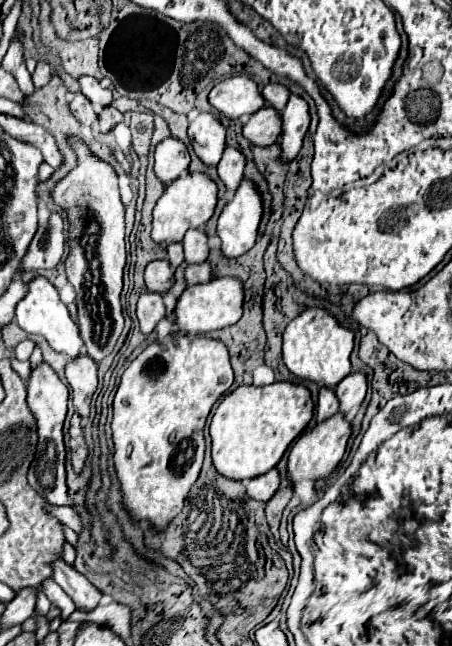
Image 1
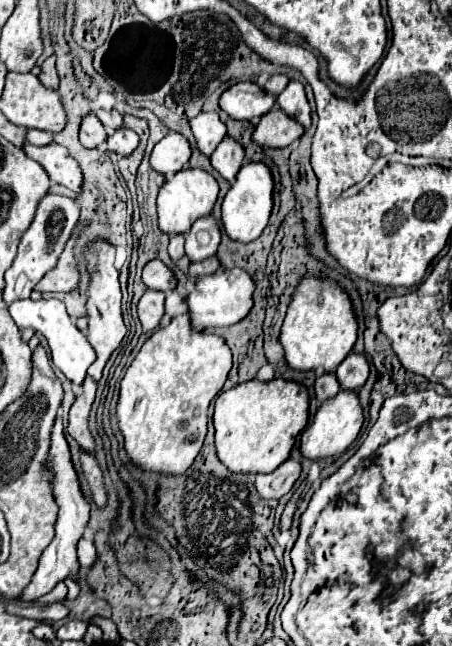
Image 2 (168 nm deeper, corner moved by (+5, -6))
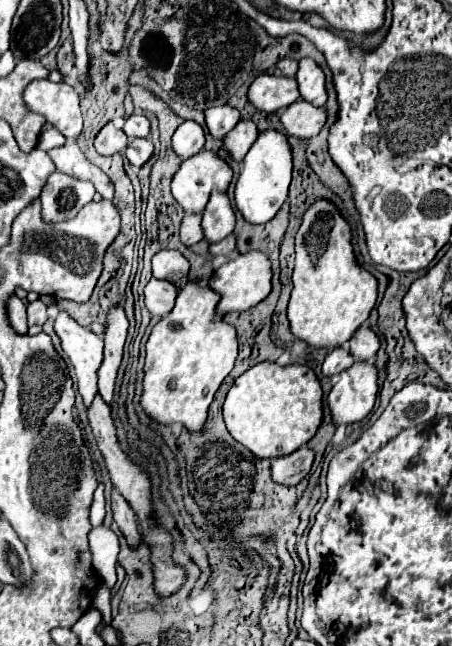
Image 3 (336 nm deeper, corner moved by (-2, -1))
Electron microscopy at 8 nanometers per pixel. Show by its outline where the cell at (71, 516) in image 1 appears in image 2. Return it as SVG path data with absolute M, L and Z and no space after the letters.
M83 536L77 542L77 556L79 556L79 564L83 568L89 568L95 562L95 546L93 546L93 540L89 540L89 538Z

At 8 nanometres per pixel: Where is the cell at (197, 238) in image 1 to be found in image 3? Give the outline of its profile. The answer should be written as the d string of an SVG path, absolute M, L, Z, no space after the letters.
M216 191L210 195L210 201L208 201L202 217L204 217L202 219L204 239L208 239L208 243L222 241L224 237L228 237L234 231L236 217L234 217L234 209L232 209L232 203L230 203L226 191Z

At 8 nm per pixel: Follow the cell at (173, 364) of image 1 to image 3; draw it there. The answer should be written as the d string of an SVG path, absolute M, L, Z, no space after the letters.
M188 281L180 287L174 309L154 325L146 341L142 407L158 423L180 423L188 431L200 431L214 393L234 367L236 329L216 319L218 301L220 295L214 289L202 287L200 281Z

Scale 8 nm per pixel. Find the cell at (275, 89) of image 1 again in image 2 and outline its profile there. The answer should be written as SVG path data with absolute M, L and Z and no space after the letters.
M275 74L275 76L269 76L269 80L265 82L263 90L265 90L267 94L279 96L279 94L285 90L285 86L287 86L287 84L289 84L289 78L287 78L285 74Z

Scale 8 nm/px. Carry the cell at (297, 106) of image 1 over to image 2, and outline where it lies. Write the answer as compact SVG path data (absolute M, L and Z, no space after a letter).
M291 80L287 88L277 96L277 106L303 128L311 126L311 108L305 98L305 88L301 82Z

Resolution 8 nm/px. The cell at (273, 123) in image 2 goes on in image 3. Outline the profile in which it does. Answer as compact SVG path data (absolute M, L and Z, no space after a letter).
M298 99L296 103L292 103L280 113L280 121L286 133L300 139L316 137L324 127L326 119L328 119L326 107L314 107L304 99Z

